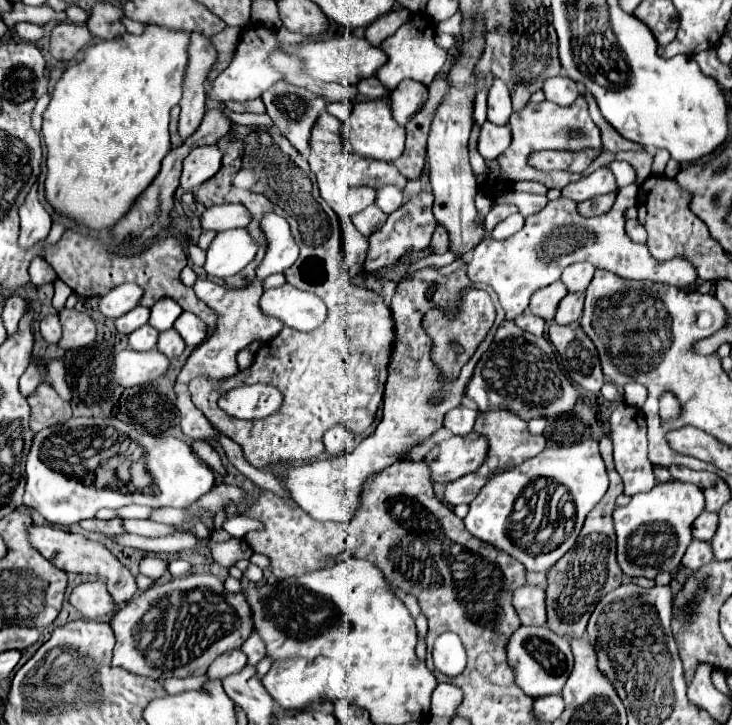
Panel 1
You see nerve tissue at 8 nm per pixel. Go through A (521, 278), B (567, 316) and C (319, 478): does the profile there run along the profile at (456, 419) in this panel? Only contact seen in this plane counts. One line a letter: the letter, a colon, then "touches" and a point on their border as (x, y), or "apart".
A: apart
B: apart
C: touches (447, 412)

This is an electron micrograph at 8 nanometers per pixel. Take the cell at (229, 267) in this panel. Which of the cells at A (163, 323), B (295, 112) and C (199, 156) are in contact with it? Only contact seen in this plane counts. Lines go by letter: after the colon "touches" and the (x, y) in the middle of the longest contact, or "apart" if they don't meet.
A: apart
B: apart
C: apart

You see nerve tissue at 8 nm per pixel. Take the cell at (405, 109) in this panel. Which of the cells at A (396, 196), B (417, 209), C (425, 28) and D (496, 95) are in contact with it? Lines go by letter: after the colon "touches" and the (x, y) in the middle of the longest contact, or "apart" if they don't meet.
A: apart
B: apart
C: touches (410, 78)
D: apart

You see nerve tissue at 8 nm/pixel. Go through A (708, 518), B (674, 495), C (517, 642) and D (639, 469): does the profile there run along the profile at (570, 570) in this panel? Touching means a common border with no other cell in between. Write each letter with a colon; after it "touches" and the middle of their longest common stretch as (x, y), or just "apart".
A: apart
B: touches (615, 544)
C: touches (556, 633)
D: touches (614, 463)

